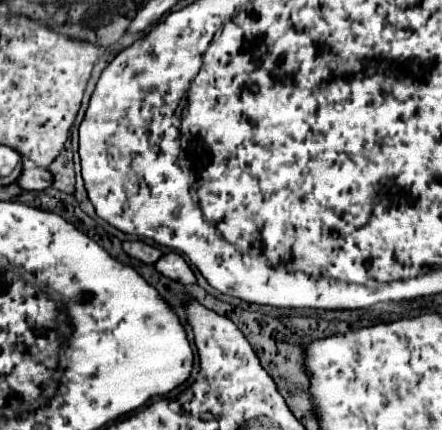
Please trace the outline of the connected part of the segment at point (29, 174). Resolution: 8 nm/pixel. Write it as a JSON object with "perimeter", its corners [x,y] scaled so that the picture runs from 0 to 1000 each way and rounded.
{"perimeter":[[[57,386],[52,391],[52,405],[48,414],[38,419],[38,428],[52,437],[52,442],[70,442],[70,447],[88,447],[88,442],[102,442],[120,428],[120,409],[111,395],[102,391],[84,391],[84,386]]]}

